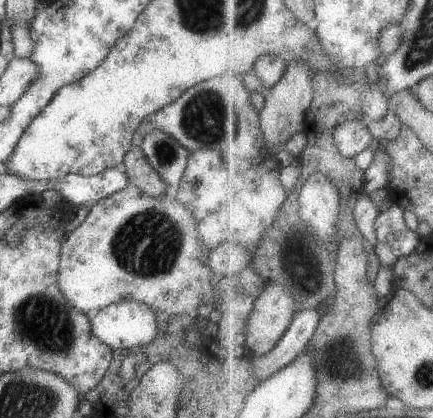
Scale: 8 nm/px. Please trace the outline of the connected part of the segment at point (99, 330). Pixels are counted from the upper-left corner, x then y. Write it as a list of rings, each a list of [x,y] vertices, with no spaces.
[[[124,299],[91,315],[91,331],[98,340],[101,340],[113,350],[144,351],[157,337],[159,331],[157,319],[156,312],[149,306]]]

